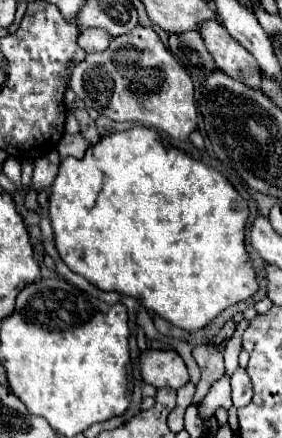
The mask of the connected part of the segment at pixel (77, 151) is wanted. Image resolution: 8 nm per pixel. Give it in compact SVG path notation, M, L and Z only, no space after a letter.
M65 133L57 145L57 153L59 153L59 159L63 161L67 157L81 157L81 153L85 153L87 147L89 147L89 143L79 133L77 135Z

